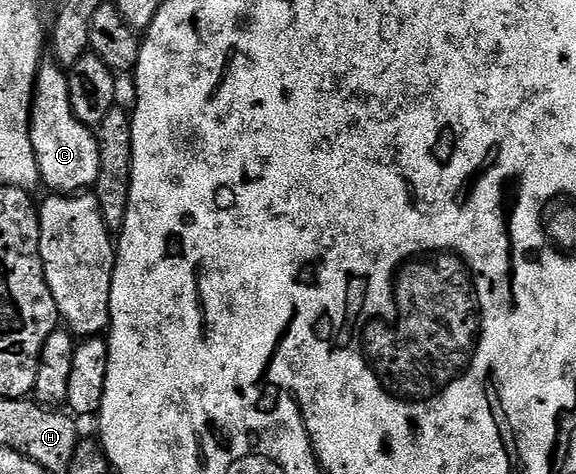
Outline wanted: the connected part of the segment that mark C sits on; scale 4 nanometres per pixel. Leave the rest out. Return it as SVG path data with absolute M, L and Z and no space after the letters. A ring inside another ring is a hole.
M43 60L38 66L38 78L34 81L34 103L30 107L30 138L32 151L36 155L38 175L41 184L50 188L54 195L73 195L93 190L96 179L100 175L100 147L95 130L91 126L80 123L72 111L70 98L70 78L67 70L53 60Z

